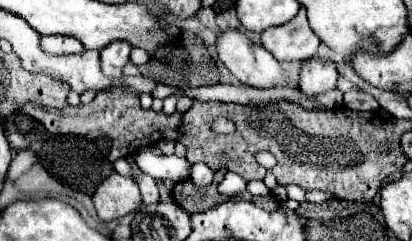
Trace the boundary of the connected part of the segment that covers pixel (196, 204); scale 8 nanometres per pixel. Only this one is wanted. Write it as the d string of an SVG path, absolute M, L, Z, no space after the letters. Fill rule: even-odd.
M227 169L216 171L213 185L205 187L205 195L201 195L201 197L199 197L197 187L189 179L177 183L175 189L173 189L173 201L179 207L183 207L185 211L199 213L199 211L207 211L207 209L211 209L211 207L215 207L215 205L219 205L219 203L223 203L227 199L235 199L235 197L227 197L227 195L217 191L217 185L219 185L219 181L223 180L225 173L227 173Z

